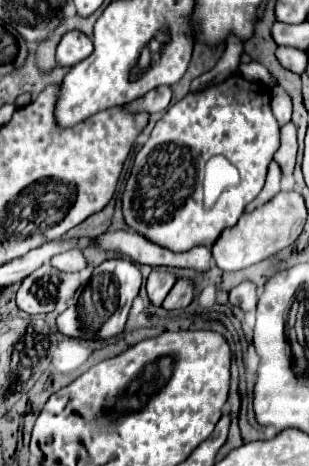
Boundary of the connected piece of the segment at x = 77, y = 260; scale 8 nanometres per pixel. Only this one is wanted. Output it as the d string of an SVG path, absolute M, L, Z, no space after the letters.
M80 248L74 250L66 250L64 254L56 254L56 258L52 258L52 266L58 270L66 270L66 272L74 272L74 270L82 270L86 268L86 258L82 254Z

